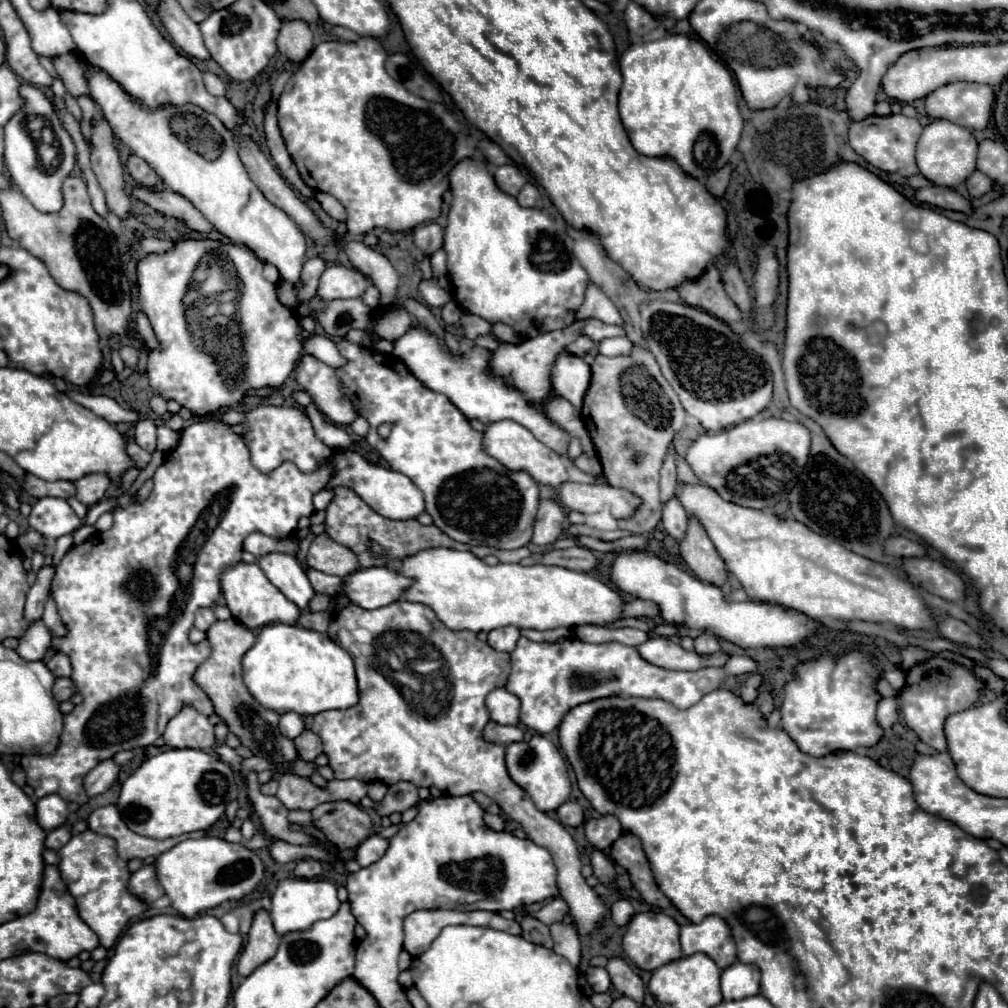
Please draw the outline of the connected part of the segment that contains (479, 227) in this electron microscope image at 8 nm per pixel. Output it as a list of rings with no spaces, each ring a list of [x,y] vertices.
[[[464,158],[460,160],[448,174],[448,180],[450,180],[450,192],[452,192],[452,206],[450,206],[450,212],[448,212],[448,222],[446,222],[446,230],[444,230],[444,250],[448,254],[448,274],[452,278],[452,286],[454,286],[454,296],[458,300],[458,304],[466,310],[466,312],[472,312],[484,320],[488,320],[490,324],[496,324],[496,322],[504,322],[508,326],[512,326],[522,338],[534,338],[538,334],[544,334],[544,332],[552,332],[552,330],[564,330],[568,324],[574,322],[574,312],[576,308],[582,306],[584,302],[584,292],[586,292],[586,286],[588,286],[588,274],[586,270],[580,266],[580,262],[576,260],[576,256],[572,254],[572,246],[574,246],[574,240],[558,230],[556,222],[544,214],[542,210],[538,208],[522,208],[514,196],[502,192],[496,182],[494,182],[494,176],[488,172],[488,164],[486,162],[478,162],[476,158]]]

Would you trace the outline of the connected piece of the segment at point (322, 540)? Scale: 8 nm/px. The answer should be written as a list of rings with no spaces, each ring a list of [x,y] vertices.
[[[320,534],[310,544],[308,566],[320,572],[344,578],[354,570],[358,570],[358,558],[346,546],[334,542],[326,534]]]

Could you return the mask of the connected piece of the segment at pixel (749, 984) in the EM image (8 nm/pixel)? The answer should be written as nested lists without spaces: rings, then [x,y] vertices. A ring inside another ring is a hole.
[[[736,962],[722,970],[722,996],[740,1000],[760,992],[760,968],[756,964]]]

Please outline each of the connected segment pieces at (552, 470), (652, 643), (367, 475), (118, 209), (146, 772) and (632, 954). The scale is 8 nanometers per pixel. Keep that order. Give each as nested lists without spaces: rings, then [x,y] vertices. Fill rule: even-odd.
[[[500,420],[500,422],[488,424],[488,428],[482,434],[482,446],[484,446],[486,454],[496,458],[508,470],[514,470],[514,472],[516,470],[524,470],[538,484],[546,484],[546,486],[558,488],[560,484],[564,484],[568,480],[568,472],[566,472],[564,460],[554,450],[544,446],[540,440],[536,440],[534,434],[528,428],[524,428],[522,424],[518,424],[514,420]]]
[[[650,638],[648,642],[636,646],[636,650],[646,662],[666,670],[698,670],[704,666],[722,666],[728,660],[728,654],[700,658],[696,652],[684,650],[670,638]]]
[[[352,450],[336,452],[334,458],[336,458],[336,476],[324,489],[348,486],[354,492],[358,492],[358,496],[364,502],[368,502],[368,506],[372,506],[372,510],[376,510],[378,514],[382,514],[390,520],[410,520],[410,518],[418,518],[424,512],[424,496],[422,496],[420,488],[408,476],[394,472],[390,468],[382,468],[378,464],[372,464],[364,456],[360,456]]]
[[[104,118],[98,120],[98,126],[92,128],[92,170],[100,188],[106,194],[106,204],[112,214],[120,220],[128,220],[132,212],[132,196],[124,184],[124,170],[120,162],[120,154],[114,146],[114,132]]]
[[[172,748],[148,758],[122,784],[118,810],[132,832],[166,840],[196,830],[208,830],[224,816],[226,806],[236,798],[238,776],[218,756],[194,748]]]
[[[646,912],[646,914],[636,914],[624,934],[622,940],[624,954],[640,968],[640,970],[656,970],[668,962],[680,960],[682,950],[680,950],[680,940],[678,940],[678,924],[674,918],[666,916],[664,912]]]

